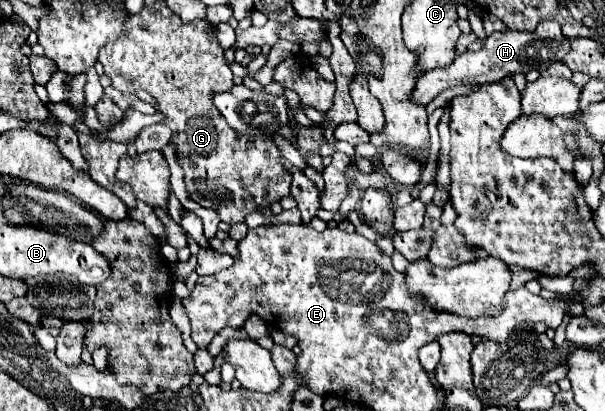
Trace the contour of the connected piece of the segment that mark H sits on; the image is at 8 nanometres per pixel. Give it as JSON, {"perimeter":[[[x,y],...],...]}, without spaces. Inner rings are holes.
{"perimeter":[[[552,20],[540,22],[538,28],[534,32],[512,32],[512,30],[504,30],[504,32],[494,32],[484,46],[478,52],[464,52],[460,56],[454,58],[454,62],[450,66],[444,68],[434,68],[430,72],[424,72],[418,78],[418,84],[412,92],[414,102],[418,104],[428,104],[430,100],[434,100],[442,90],[452,88],[456,84],[470,84],[470,82],[494,82],[494,80],[502,80],[506,74],[516,74],[516,72],[530,72],[530,70],[546,70],[546,62],[552,62],[552,56],[556,58],[558,54],[564,54],[570,50],[570,42],[568,38],[562,34],[560,26]]]}

